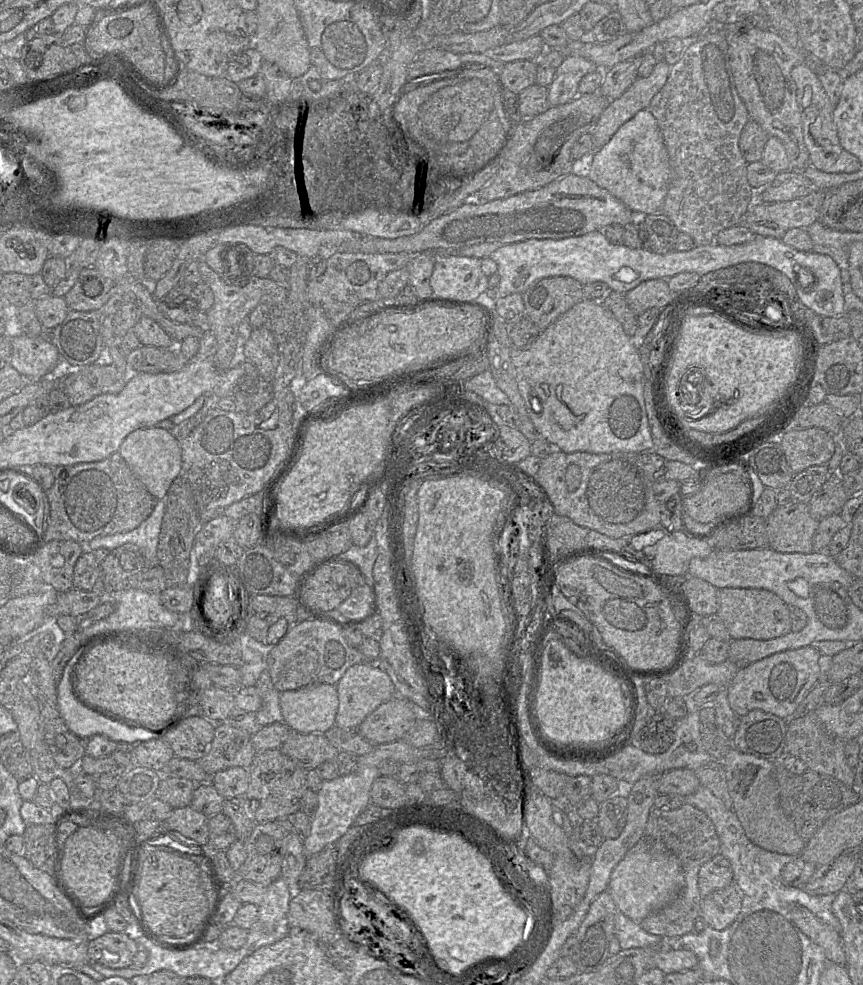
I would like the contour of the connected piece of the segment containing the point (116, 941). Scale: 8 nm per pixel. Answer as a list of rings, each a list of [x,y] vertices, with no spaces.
[[[106,932],[88,941],[90,961],[111,969],[130,967],[137,951],[138,943],[126,933]]]

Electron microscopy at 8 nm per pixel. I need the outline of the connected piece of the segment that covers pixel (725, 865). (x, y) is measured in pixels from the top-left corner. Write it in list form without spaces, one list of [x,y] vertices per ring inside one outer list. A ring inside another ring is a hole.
[[[720,853],[700,867],[698,887],[702,897],[706,897],[715,890],[726,887],[731,883],[734,883],[731,864]]]

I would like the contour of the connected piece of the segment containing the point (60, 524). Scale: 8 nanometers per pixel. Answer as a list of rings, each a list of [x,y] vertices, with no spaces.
[[[118,451],[101,461],[53,467],[53,475],[54,483],[47,492],[49,509],[42,530],[44,544],[55,540],[73,540],[87,546],[96,537],[134,530],[150,516],[157,502]]]

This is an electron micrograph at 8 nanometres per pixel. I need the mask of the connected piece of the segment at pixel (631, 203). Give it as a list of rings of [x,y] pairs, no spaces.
[[[648,109],[624,123],[588,164],[588,178],[621,201],[636,216],[662,212],[671,183],[669,155],[657,121]]]

